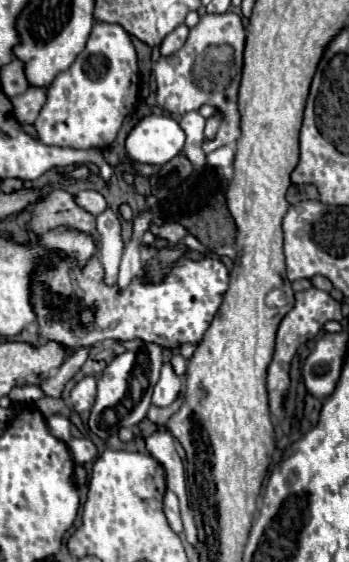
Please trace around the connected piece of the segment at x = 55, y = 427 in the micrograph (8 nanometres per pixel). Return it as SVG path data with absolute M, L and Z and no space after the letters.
M53 415L46 419L48 429L54 436L68 442L71 439L71 421L68 418L59 415Z

